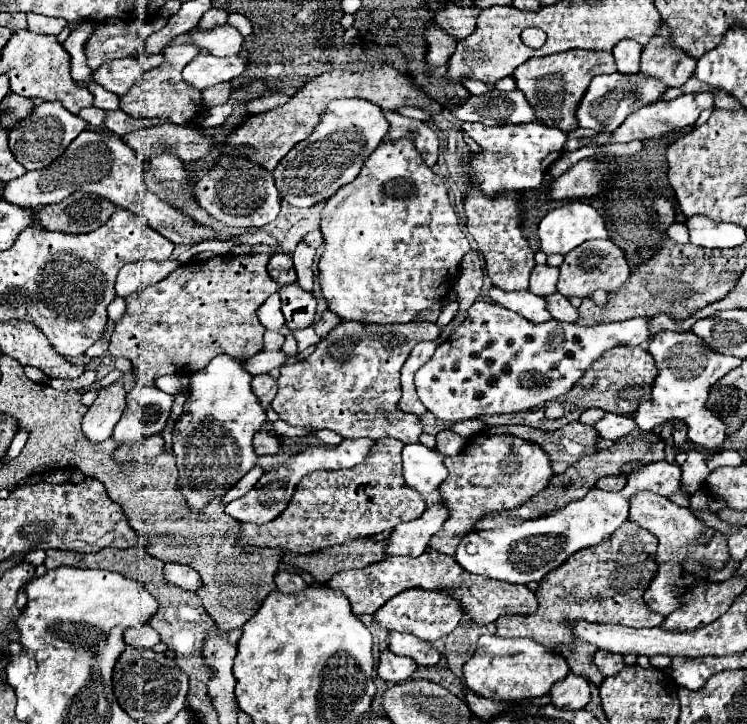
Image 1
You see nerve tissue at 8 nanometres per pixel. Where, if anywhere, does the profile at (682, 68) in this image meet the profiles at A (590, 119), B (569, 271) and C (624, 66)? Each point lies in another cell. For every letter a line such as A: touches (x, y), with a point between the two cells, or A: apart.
A: touches (654, 77)
B: apart
C: touches (640, 58)

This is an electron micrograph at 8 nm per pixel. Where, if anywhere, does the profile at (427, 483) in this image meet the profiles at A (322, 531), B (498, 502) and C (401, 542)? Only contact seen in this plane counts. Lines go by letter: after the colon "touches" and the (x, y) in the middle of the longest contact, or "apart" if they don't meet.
A: touches (407, 483)
B: touches (444, 480)
C: touches (434, 503)

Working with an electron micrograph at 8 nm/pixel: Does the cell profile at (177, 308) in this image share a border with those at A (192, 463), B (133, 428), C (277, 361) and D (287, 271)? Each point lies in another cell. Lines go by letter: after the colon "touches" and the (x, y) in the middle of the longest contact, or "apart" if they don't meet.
A: touches (215, 357)
B: touches (144, 384)
C: touches (253, 355)
D: touches (268, 272)

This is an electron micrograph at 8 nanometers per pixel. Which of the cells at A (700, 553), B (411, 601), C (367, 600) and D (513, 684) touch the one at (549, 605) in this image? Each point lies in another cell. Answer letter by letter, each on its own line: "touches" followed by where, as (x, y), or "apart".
A: touches (656, 563)
B: apart
C: touches (522, 614)
D: touches (531, 638)

